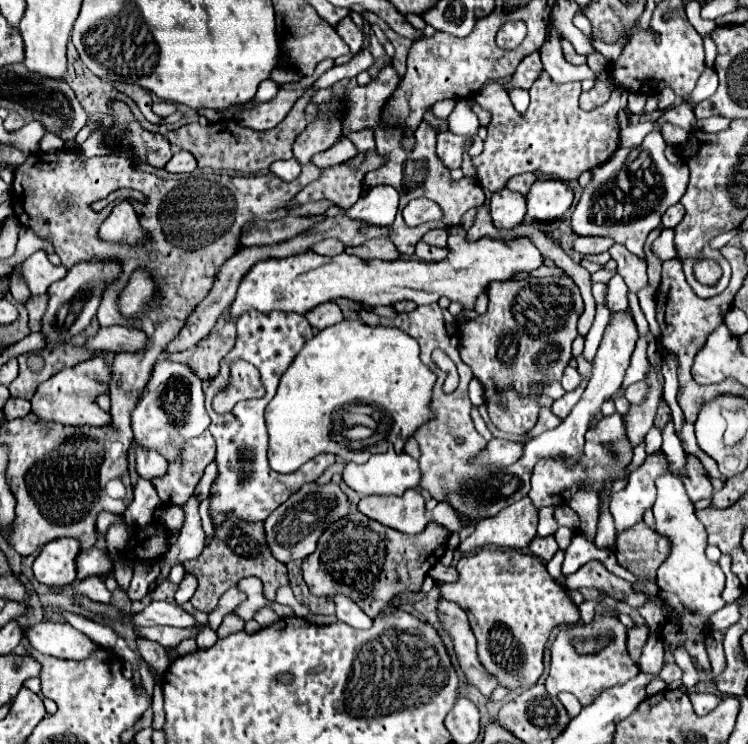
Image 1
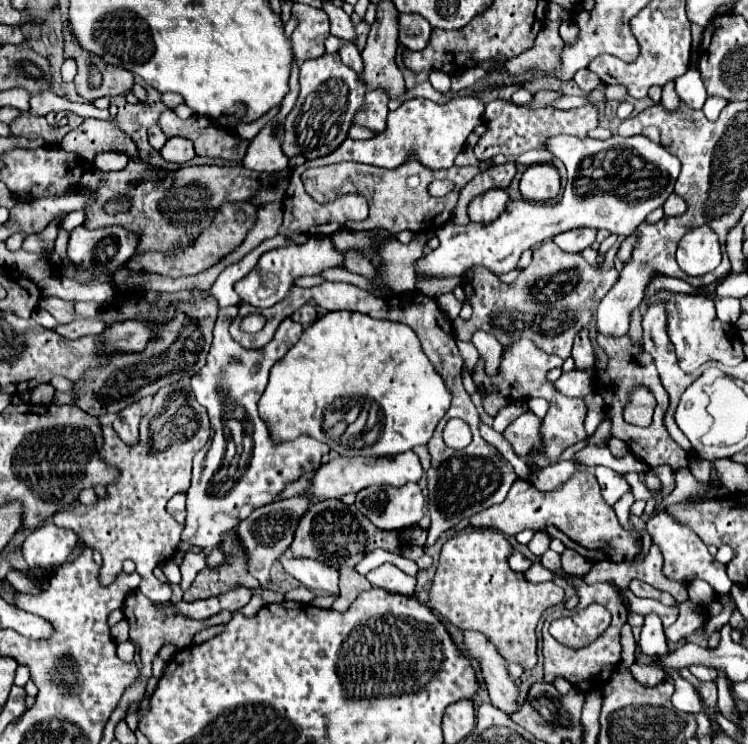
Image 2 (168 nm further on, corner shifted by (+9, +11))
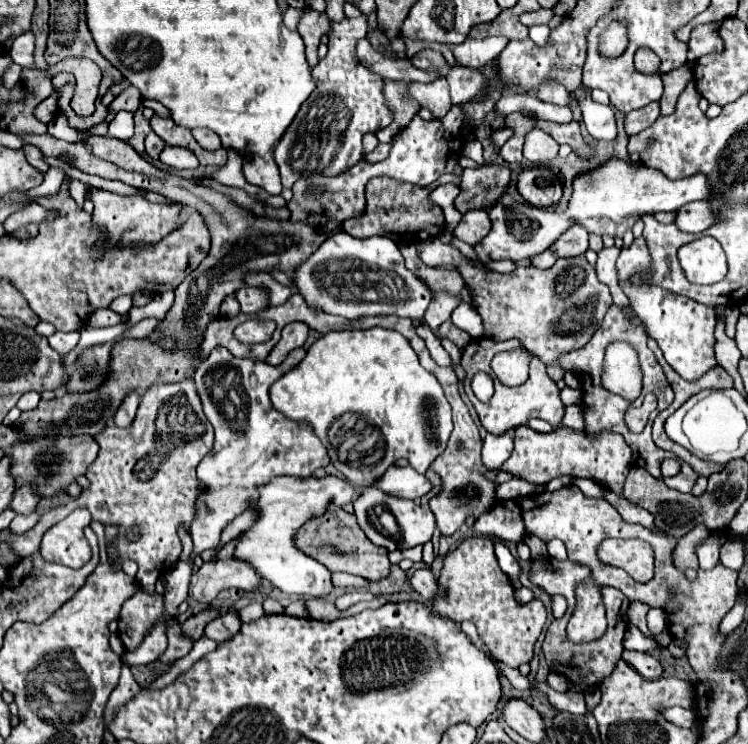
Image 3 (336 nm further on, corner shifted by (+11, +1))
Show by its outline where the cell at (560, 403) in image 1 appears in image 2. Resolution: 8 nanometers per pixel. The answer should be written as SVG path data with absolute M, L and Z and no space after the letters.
M537 397L537 399L529 399L529 409L531 409L539 419L543 419L543 417L545 417L545 413L549 411L549 405L547 405L547 401L545 401L545 399Z

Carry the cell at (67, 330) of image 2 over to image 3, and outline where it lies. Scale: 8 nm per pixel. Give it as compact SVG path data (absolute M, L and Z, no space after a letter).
M55 331L49 337L49 345L59 353L59 355L67 355L71 349L75 349L75 345L79 343L79 333L63 333L63 331Z

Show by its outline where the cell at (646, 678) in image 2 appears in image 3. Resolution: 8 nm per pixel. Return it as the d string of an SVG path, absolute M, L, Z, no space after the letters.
M625 649L623 655L621 655L621 659L625 663L629 663L629 665L636 666L636 670L646 679L658 679L663 673L663 667L660 662L647 653L627 651Z

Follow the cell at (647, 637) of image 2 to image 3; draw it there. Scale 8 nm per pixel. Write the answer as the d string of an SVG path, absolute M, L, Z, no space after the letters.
M649 609L647 613L647 623L649 623L649 629L657 635L661 633L665 627L667 627L667 615L663 609Z

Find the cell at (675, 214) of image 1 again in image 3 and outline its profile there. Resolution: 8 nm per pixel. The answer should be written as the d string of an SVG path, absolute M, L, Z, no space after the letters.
M693 201L693 203L687 203L685 207L679 209L675 225L681 231L697 235L697 233L703 233L709 227L717 225L719 219L721 217L717 215L717 211L707 201Z

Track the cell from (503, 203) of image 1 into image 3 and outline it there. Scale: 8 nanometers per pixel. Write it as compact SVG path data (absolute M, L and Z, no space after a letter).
M471 209L463 215L459 225L453 229L453 235L469 245L477 245L491 231L491 221L485 209Z

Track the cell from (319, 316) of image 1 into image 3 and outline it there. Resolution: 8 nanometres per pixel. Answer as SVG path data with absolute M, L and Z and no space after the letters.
M289 323L289 325L285 325L283 333L281 333L281 341L273 347L273 351L269 353L269 357L265 361L271 363L271 365L281 365L285 361L285 357L293 349L303 347L303 343L307 339L307 331L309 331L309 327L305 323Z

